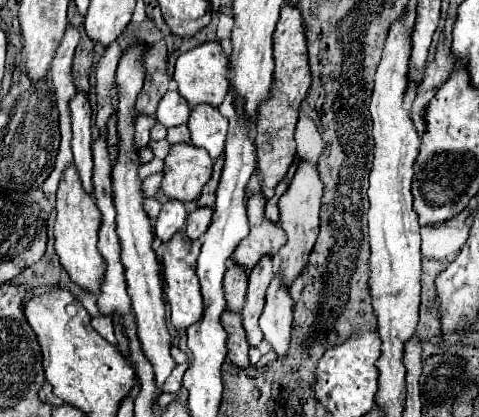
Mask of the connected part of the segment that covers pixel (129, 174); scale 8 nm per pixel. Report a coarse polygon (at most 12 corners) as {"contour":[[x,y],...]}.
{"contour":[[141,50],[117,74],[113,198],[127,292],[157,396],[175,368],[139,178]]}

